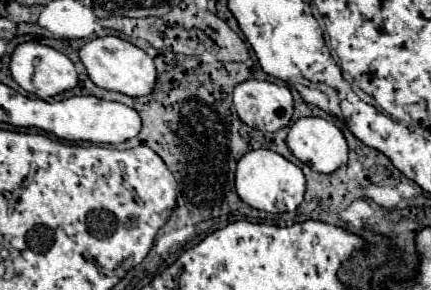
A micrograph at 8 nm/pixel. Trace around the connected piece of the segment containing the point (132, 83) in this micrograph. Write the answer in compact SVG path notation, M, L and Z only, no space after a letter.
M108 35L108 37L98 37L98 39L88 41L80 49L80 61L84 63L92 83L102 89L118 91L128 97L144 97L154 91L154 85L156 85L154 61L142 49L138 49L136 45L132 45L120 37Z

